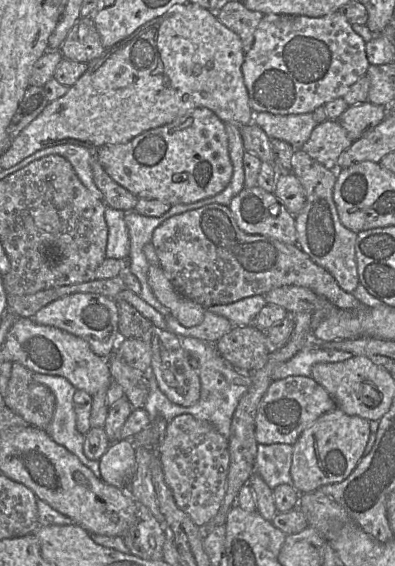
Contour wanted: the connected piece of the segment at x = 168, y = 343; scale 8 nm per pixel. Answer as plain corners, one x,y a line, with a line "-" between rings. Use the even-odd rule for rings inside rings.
155,329
151,342
152,360
150,371
154,374
158,387
173,403
183,407
196,404
200,399
201,383
199,375
190,364
190,356
184,350
179,337
170,330
-
159,366
169,369
180,387
178,391
170,387
158,372

